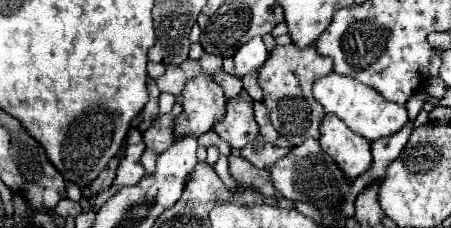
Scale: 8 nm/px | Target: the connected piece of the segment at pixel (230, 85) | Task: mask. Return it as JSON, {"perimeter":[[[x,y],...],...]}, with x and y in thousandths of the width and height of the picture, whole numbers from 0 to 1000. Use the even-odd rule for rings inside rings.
{"perimeter":[[[481,316],[472,325],[472,351],[494,386],[499,404],[499,439],[517,439],[521,421],[530,421],[530,404],[539,395],[539,368],[525,333],[512,333],[503,316]]]}

